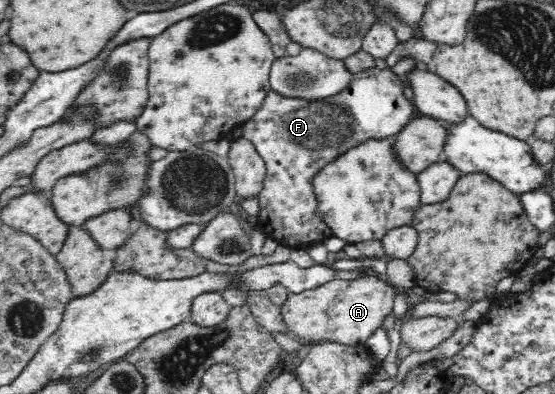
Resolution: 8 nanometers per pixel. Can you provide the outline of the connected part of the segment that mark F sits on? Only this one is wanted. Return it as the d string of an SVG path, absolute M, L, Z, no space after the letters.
M376 66L361 73L352 74L352 80L346 89L330 98L300 100L280 96L276 91L271 90L256 112L248 122L242 125L242 139L254 145L267 169L263 183L264 189L258 197L260 202L258 227L268 237L291 249L306 248L331 236L330 228L321 217L319 210L318 199L314 192L314 176L317 176L325 165L362 142L396 137L411 119L417 116L412 101L404 97L401 79L390 68L378 69Z

